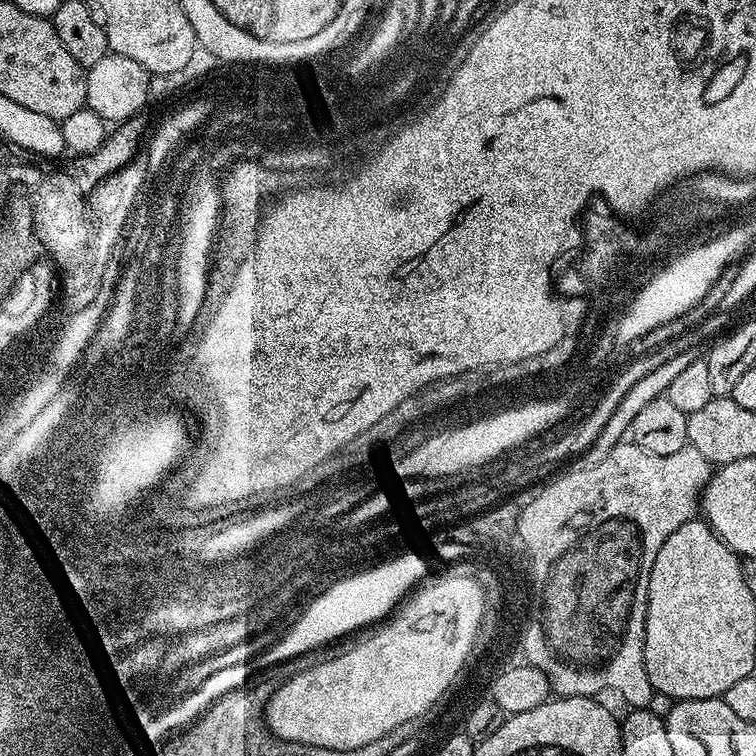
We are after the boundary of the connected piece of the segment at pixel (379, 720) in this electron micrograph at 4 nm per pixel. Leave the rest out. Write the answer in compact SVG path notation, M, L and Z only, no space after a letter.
M455 574L444 576L441 580L434 581L433 584L423 584L424 583L421 583L419 587L399 605L395 615L385 619L383 623L375 629L377 632L374 633L373 636L368 636L365 640L358 641L353 648L346 649L341 656L332 656L329 660L321 659L313 668L299 670L300 672L294 673L285 684L277 686L276 693L274 693L269 700L266 700L266 707L270 710L270 719L274 721L274 726L279 735L290 735L293 738L307 738L311 744L323 743L334 746L374 742L374 738L382 738L387 732L392 730L394 726L401 725L401 721L411 718L415 712L424 712L427 710L428 704L433 704L436 701L436 696L442 695L444 684L448 684L448 680L452 680L452 672L457 672L460 668L460 660L464 660L468 648L468 640L474 638L476 616L480 616L480 592L474 590L473 584L460 581Z

